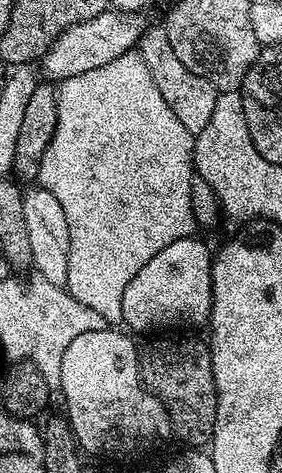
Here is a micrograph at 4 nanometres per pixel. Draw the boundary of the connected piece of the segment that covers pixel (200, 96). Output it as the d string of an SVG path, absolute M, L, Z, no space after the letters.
M149 26L140 39L138 51L150 67L151 74L154 75L155 85L159 87L168 105L178 115L179 122L192 134L200 133L201 129L206 127L211 112L214 111L217 95L220 91L214 87L208 77L194 74L174 55L167 26Z

